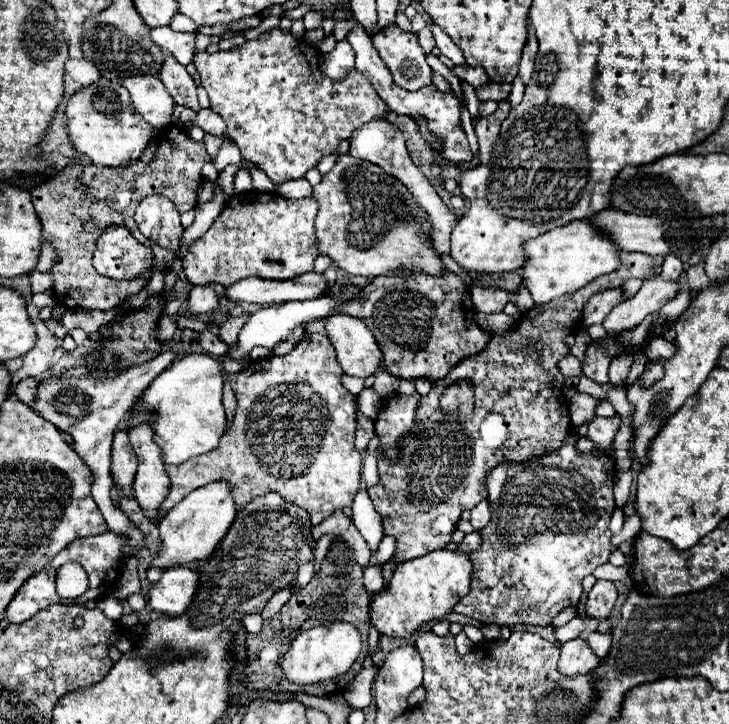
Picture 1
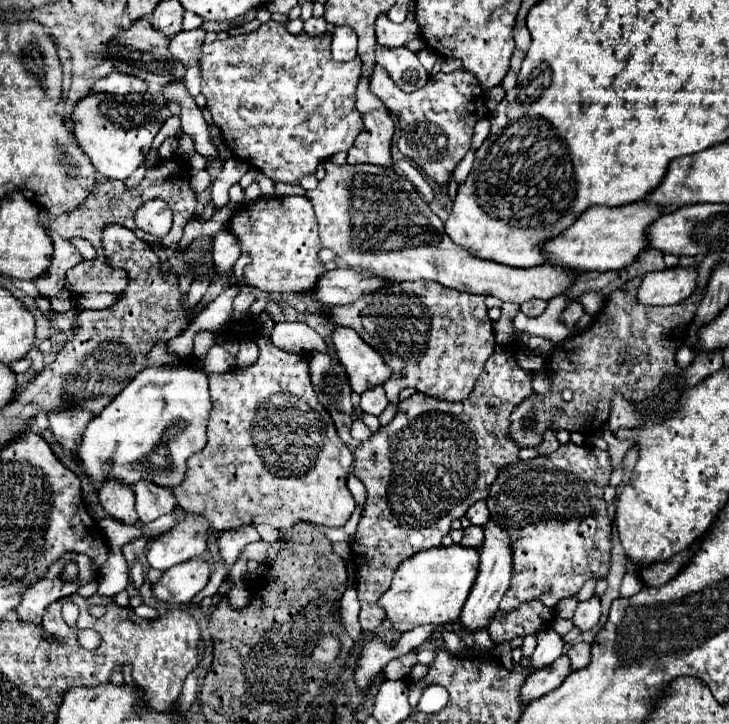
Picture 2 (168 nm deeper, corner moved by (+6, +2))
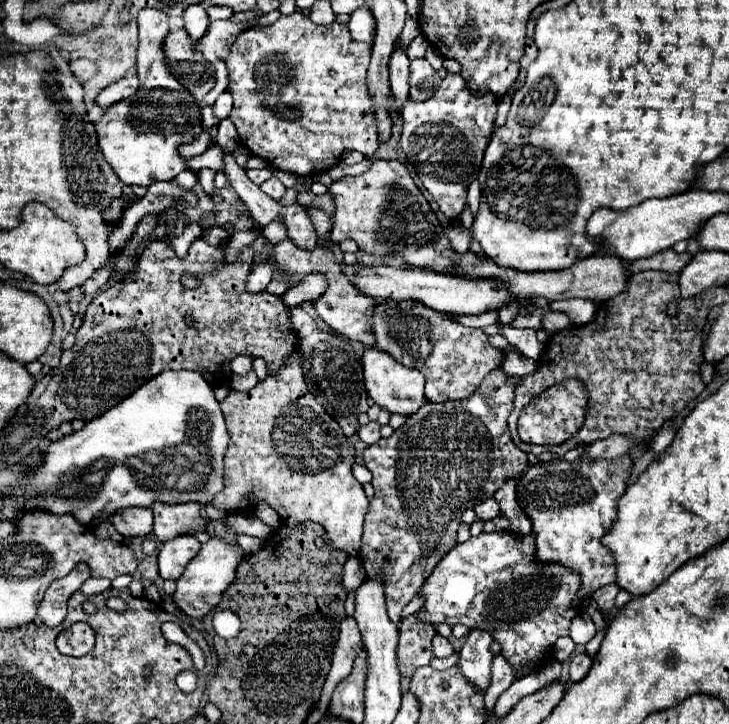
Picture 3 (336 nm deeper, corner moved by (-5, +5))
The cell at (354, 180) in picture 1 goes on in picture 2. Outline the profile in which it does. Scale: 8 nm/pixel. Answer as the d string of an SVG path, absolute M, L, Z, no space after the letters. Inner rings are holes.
M325 162L325 178L319 182L315 190L305 192L305 196L315 206L315 216L319 218L319 238L323 248L331 248L347 266L365 270L373 276L385 278L389 282L405 282L405 280L433 280L447 288L469 292L469 294L483 294L483 296L495 296L501 300L511 302L525 302L531 298L543 298L551 300L557 296L569 282L573 280L569 272L557 270L555 266L543 264L533 268L509 268L505 264L473 258L467 250L461 250L457 244L453 244L445 230L443 222L431 212L429 204L423 202L417 188L403 180L395 170L373 166L373 164L333 164Z

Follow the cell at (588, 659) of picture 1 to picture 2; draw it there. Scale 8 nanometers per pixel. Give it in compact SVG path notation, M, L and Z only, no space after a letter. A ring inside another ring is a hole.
M561 654L553 664L535 670L533 674L527 676L523 684L523 690L521 690L523 704L529 704L531 700L537 700L547 692L555 690L569 674L571 674L571 660L567 654Z

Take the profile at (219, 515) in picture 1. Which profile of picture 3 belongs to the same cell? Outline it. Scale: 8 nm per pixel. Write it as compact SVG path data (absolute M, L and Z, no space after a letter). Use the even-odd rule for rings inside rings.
M182 535L176 537L168 543L162 543L160 553L158 553L158 569L162 579L172 579L176 581L188 561L200 551L200 541L192 535Z

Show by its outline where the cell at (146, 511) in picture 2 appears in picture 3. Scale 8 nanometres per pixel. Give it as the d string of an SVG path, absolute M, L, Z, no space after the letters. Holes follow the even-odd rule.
M158 503L152 507L154 511L154 535L158 541L166 543L180 535L194 535L202 533L206 527L204 517L200 515L200 505L196 503L184 503L176 507L164 507L164 503Z

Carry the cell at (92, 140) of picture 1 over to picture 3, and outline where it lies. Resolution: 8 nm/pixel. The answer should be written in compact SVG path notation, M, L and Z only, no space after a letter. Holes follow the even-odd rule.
M146 7L138 13L138 27L140 27L138 95L142 99L148 99L148 103L144 101L114 103L96 123L96 131L100 149L106 161L120 177L120 181L126 185L148 187L156 181L172 181L180 171L188 169L188 163L184 157L180 157L178 147L198 139L198 135L202 133L202 119L194 117L200 115L200 105L196 103L196 99L168 71L166 55L162 49L164 37L168 35L168 15L164 15L164 11Z

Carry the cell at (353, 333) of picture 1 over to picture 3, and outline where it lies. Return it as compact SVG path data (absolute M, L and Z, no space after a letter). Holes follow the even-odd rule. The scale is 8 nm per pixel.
M366 349L364 353L364 383L368 395L374 399L376 405L386 409L388 413L398 413L398 415L412 415L416 413L424 403L424 375L420 371L408 369L400 365L392 355L376 351L376 349Z

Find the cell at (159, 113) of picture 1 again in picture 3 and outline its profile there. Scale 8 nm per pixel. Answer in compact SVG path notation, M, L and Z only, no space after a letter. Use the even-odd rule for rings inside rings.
M136 75L124 77L124 79L108 85L108 87L96 97L96 103L98 103L102 109L108 109L110 105L114 105L114 103L118 103L118 101L124 101L124 99L128 99L130 95L134 95L134 93L138 91L138 87L140 87L140 85L138 85Z

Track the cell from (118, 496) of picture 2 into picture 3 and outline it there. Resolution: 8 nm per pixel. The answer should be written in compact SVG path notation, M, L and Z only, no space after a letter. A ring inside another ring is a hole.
M152 509L118 511L112 517L112 523L124 537L146 537L152 533Z

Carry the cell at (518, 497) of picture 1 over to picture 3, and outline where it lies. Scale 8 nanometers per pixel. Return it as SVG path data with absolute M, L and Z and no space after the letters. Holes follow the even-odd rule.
M622 455L620 459L602 459L600 463L576 459L572 463L556 461L530 465L518 481L518 499L532 521L538 559L556 561L580 573L580 595L584 597L616 581L612 551L602 545L602 537L616 519L616 501L624 493L630 473L632 459Z

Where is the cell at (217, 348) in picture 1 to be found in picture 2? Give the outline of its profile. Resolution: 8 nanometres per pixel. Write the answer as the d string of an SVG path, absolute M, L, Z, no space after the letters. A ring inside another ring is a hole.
M215 344L209 352L207 352L207 358L203 362L203 368L205 372L229 372L235 368L235 358L219 344Z

